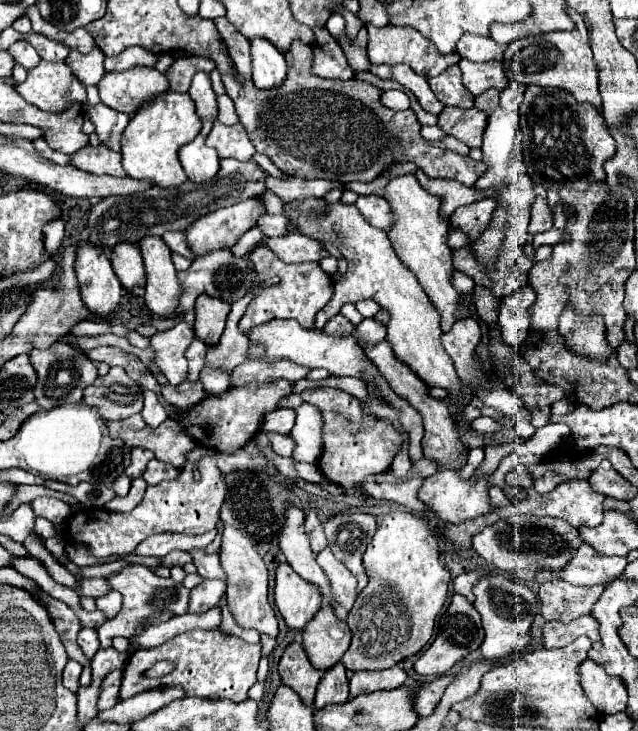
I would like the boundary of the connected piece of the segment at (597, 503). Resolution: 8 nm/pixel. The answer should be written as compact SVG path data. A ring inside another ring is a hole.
M517 466L506 475L505 481L509 486L522 486L527 492L527 498L524 498L522 502L512 502L498 486L494 486L494 488L490 488L490 502L494 502L494 510L490 510L489 513L478 516L474 520L466 520L462 524L448 524L444 536L448 540L452 540L460 548L472 548L472 534L480 534L486 526L496 524L498 520L518 522L518 526L522 527L531 526L534 518L546 518L546 516L566 520L574 528L580 528L580 526L594 528L594 526L598 526L602 522L602 512L606 510L604 504L602 504L604 496L596 494L586 480L570 480L570 482L564 482L564 484L556 486L556 490L550 492L550 494L538 494L528 469L525 466Z

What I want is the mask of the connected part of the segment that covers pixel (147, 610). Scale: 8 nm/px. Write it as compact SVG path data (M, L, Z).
M132 566L126 568L120 574L114 574L108 578L108 582L114 586L114 590L118 590L124 598L124 606L118 612L118 616L114 620L104 622L98 628L98 638L100 641L100 648L108 648L110 640L114 636L124 636L128 638L130 646L128 650L134 652L138 650L138 646L134 646L134 642L130 638L142 634L142 630L146 628L146 620L156 614L156 612L172 612L172 614L184 614L188 610L188 600L190 600L190 590L184 588L182 584L170 580L170 578L158 578L156 574L152 574L146 566Z

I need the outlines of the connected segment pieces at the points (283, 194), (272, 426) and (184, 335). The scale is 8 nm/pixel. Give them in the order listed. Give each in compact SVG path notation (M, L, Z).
M266 174L266 188L278 194L284 202L292 202L292 200L304 200L310 196L322 198L328 190L344 188L344 186L338 186L338 182L326 182L326 180L302 180L294 176L274 178Z
M288 408L272 410L262 420L262 430L264 432L270 430L270 432L278 432L278 434L290 434L292 426L294 426L294 410L288 410Z
M184 320L174 328L156 334L150 340L150 346L156 352L156 364L172 386L178 386L186 378L188 362L184 358L184 352L192 340L194 340L194 330Z

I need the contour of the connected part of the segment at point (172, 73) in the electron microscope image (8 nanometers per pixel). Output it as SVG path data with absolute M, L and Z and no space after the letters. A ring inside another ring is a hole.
M192 56L192 58L178 58L166 72L166 78L170 80L172 91L185 93L189 90L192 76L196 72L212 72L214 62L202 56Z

